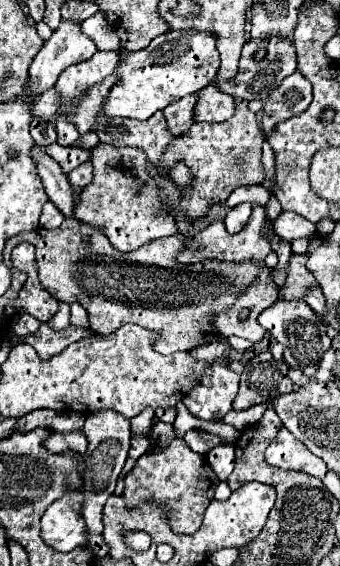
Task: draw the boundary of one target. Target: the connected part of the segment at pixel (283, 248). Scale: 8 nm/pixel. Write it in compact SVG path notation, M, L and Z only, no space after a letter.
M273 234L273 240L271 240L271 246L273 246L273 252L277 252L279 256L279 264L277 264L277 270L285 270L287 268L287 262L289 262L289 252L291 252L291 244L283 242L277 234Z

